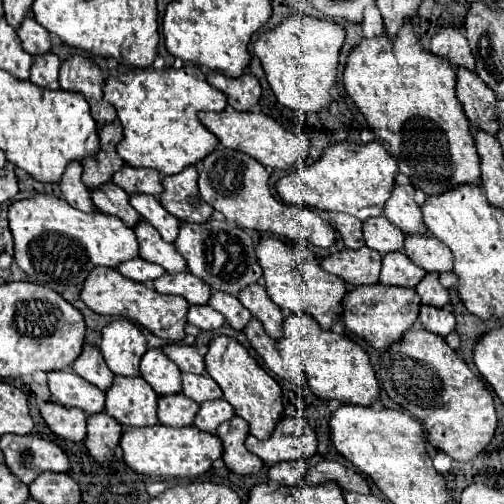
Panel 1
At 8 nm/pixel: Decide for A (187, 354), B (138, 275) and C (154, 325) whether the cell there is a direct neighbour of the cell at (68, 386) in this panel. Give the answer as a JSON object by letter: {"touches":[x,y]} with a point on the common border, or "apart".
{"A":"apart","B":"apart","C":"apart"}

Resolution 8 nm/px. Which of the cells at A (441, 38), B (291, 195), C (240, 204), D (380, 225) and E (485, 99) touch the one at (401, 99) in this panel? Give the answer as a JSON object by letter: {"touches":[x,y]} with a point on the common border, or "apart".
{"A":{"touches":[440,57]},"B":{"touches":[389,153]},"C":"apart","D":"apart","E":{"touches":[458,99]}}

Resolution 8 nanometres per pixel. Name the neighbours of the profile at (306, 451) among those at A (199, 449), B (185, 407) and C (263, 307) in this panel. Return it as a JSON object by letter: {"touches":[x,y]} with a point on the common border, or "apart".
{"A":"apart","B":"apart","C":"apart"}

